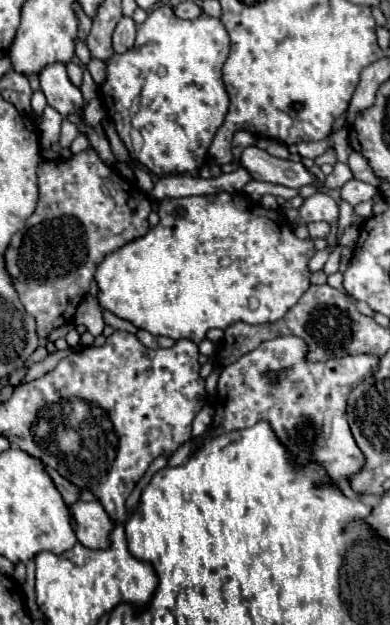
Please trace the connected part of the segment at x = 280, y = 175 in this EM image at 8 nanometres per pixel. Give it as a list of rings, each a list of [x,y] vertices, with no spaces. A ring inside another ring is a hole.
[[[248,146],[242,150],[240,165],[250,172],[254,180],[262,180],[270,184],[302,188],[304,184],[316,182],[316,176],[310,170],[306,170],[302,162],[274,158],[256,146]]]

